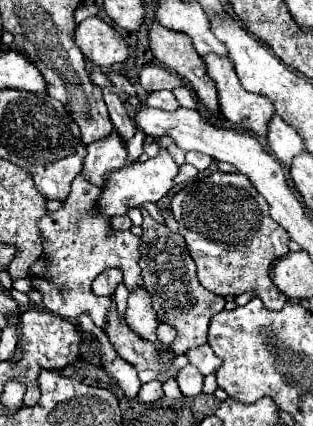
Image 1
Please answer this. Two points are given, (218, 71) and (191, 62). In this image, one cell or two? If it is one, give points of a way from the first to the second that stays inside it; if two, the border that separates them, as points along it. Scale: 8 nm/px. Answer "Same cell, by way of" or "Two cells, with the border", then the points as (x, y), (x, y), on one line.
Two cells, with the border (202, 57), (203, 62), (205, 63), (207, 74), (209, 75), (209, 78), (213, 80), (216, 86), (220, 111)

